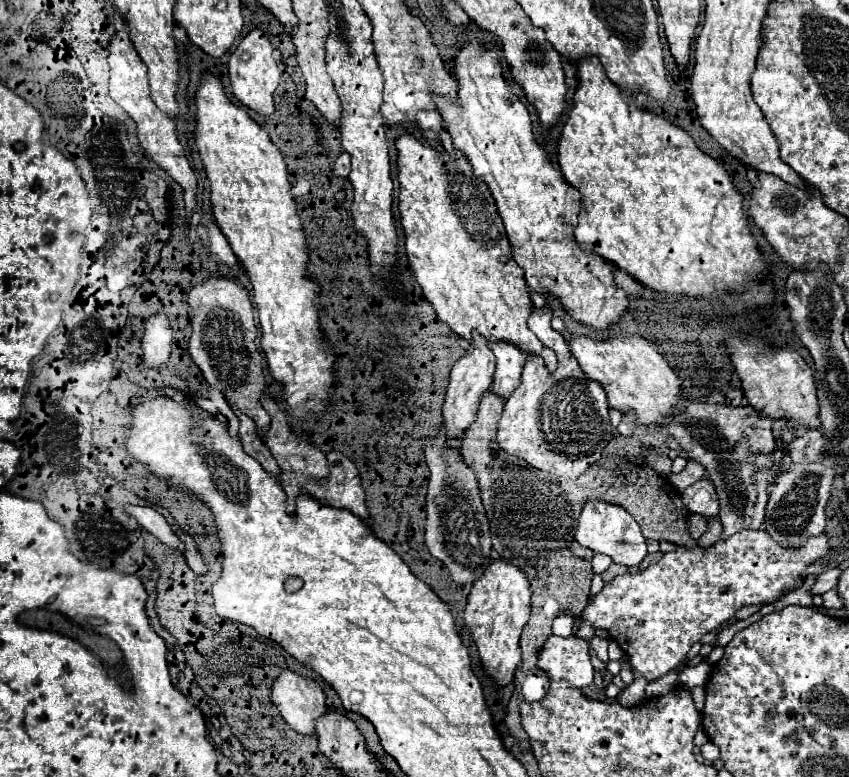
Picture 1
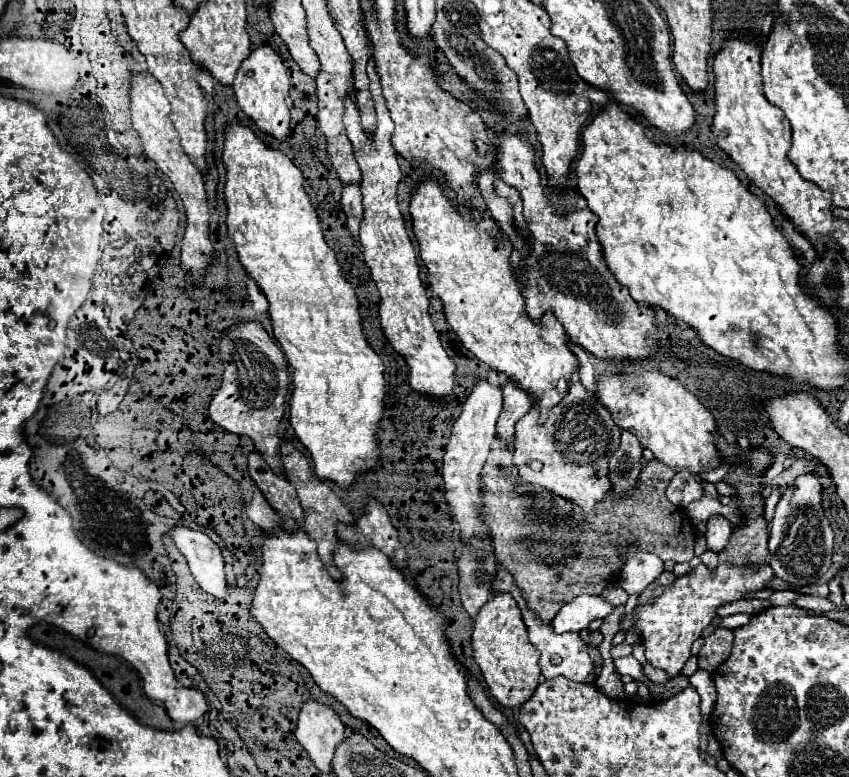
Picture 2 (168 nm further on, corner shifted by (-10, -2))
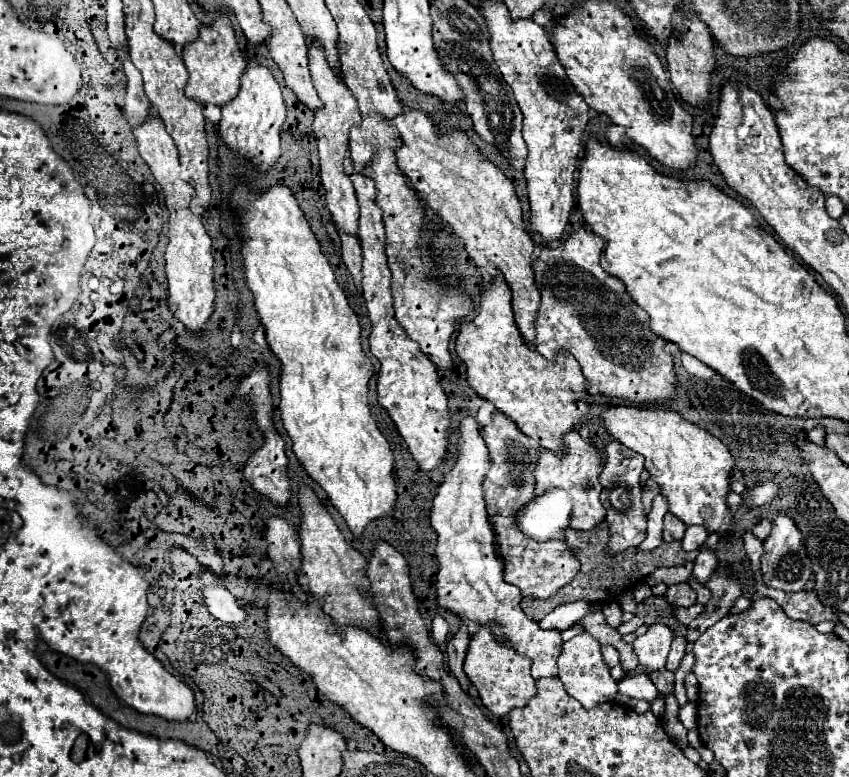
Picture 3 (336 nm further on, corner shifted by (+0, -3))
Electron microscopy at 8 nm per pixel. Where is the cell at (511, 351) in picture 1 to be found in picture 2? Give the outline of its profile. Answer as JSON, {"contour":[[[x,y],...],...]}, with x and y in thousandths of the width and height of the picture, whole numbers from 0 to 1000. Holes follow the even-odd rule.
{"contour":[[[601,493],[594,495],[591,508],[594,508],[594,526],[584,544],[584,560],[587,565],[591,565],[596,578],[605,578],[605,565],[608,565],[605,547],[610,544],[612,537],[617,537],[624,529],[627,519],[620,503],[610,503],[610,498],[601,498]]]}

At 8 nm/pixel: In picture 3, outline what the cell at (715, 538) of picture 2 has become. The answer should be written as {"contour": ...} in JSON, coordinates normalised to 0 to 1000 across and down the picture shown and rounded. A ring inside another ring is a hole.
{"contour":[[[829,703],[829,705],[824,705],[824,713],[822,713],[822,718],[820,718],[817,741],[820,741],[827,752],[832,752],[843,728],[846,728],[846,721],[843,721],[841,708],[834,705],[834,703]]]}

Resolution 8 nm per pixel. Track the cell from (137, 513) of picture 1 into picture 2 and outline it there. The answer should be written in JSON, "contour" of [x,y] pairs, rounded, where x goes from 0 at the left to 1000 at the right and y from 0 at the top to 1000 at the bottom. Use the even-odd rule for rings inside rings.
{"contour":[[[205,678],[200,683],[210,709],[219,717],[226,740],[231,743],[233,753],[257,768],[266,771],[266,737],[264,737],[264,719],[257,701],[238,683],[226,683],[219,678]]]}

